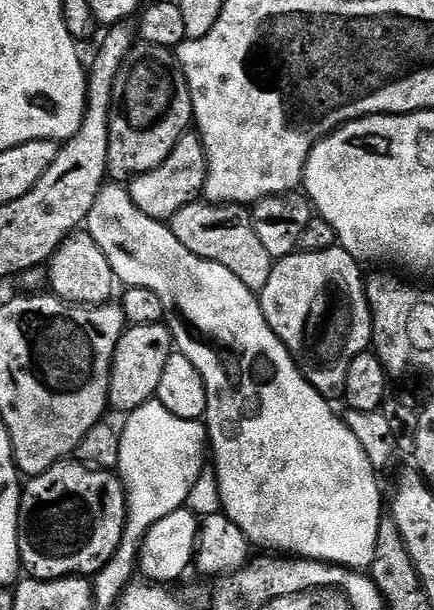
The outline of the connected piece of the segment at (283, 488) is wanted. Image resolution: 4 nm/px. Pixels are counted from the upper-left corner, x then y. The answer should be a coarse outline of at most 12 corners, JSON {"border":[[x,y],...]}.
{"border":[[105,186],[87,231],[197,366],[222,515],[370,569],[377,469],[256,293]]}

